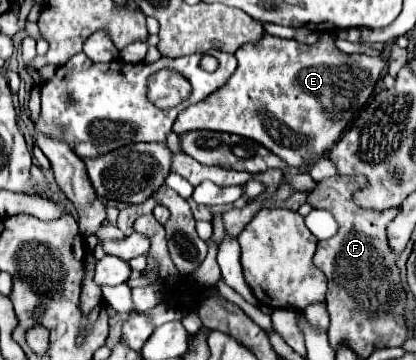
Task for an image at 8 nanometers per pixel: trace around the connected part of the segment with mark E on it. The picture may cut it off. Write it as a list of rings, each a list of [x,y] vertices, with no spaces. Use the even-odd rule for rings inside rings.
[[[264,34],[256,42],[248,42],[236,50],[238,68],[228,78],[228,82],[212,92],[202,104],[188,106],[178,114],[174,122],[174,132],[184,134],[192,130],[216,130],[238,134],[244,138],[252,138],[278,154],[288,166],[300,168],[322,158],[330,148],[340,140],[344,130],[354,120],[356,112],[364,108],[368,98],[372,96],[376,82],[382,76],[386,62],[382,56],[368,54],[344,54],[334,46],[332,34],[322,34],[320,40],[312,46],[300,44],[296,40],[284,40],[270,34]]]

